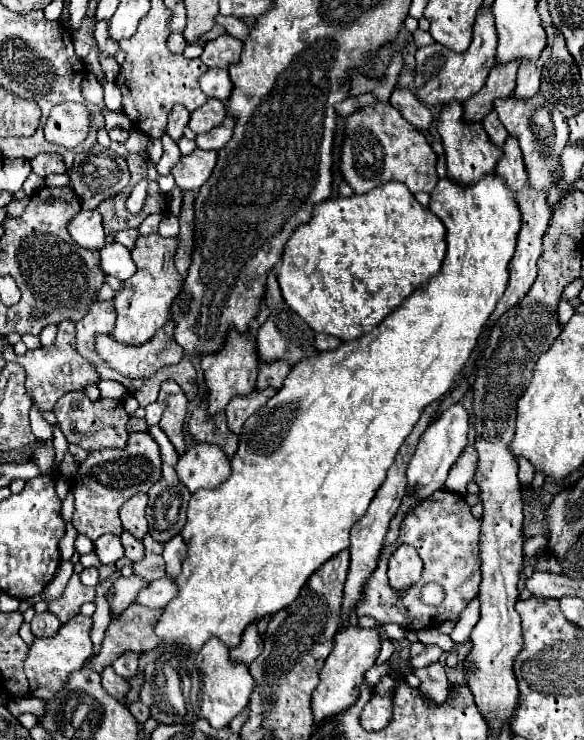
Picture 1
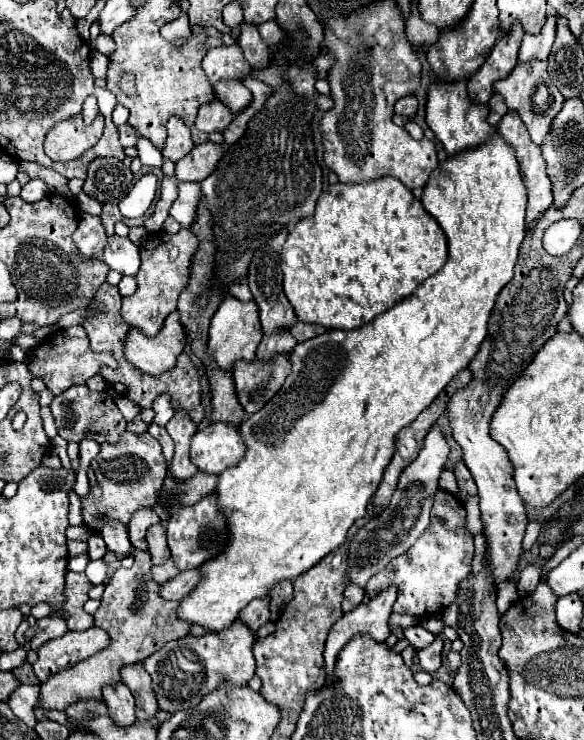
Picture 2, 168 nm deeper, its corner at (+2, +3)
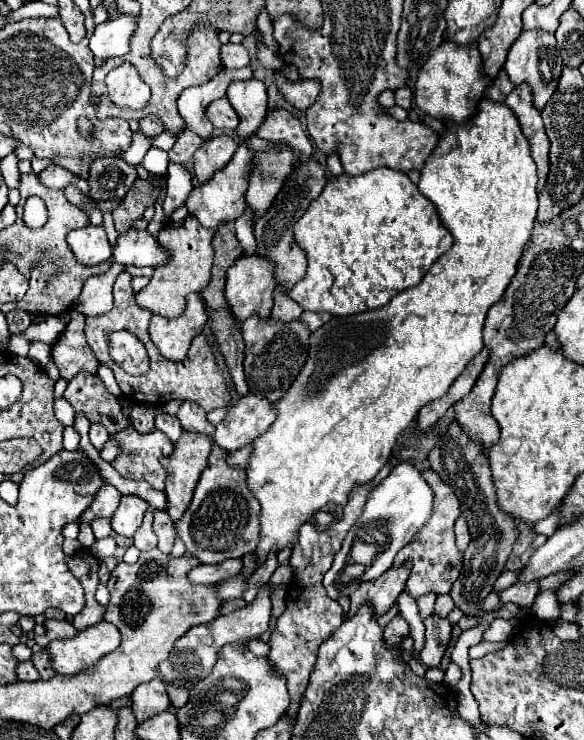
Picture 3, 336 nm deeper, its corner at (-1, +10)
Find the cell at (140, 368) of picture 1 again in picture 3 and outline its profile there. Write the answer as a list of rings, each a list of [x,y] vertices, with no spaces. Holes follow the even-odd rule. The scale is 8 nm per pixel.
[[[197,293],[187,297],[185,311],[177,319],[165,319],[155,315],[149,323],[149,335],[155,347],[169,361],[183,361],[187,357],[191,339],[203,331],[207,323],[207,311]]]

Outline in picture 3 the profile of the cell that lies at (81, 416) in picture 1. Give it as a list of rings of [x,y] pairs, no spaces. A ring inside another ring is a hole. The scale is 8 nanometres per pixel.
[[[83,371],[77,373],[69,381],[63,397],[73,405],[77,413],[85,415],[91,423],[103,425],[111,435],[131,425],[129,417],[123,415],[117,397],[107,391],[107,387],[97,375]]]

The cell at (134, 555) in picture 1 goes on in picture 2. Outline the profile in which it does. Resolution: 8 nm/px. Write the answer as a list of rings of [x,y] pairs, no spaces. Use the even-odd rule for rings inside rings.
[[[134,552],[134,566],[130,570],[116,570],[106,584],[102,604],[94,614],[96,626],[110,632],[110,648],[78,662],[74,668],[62,670],[40,684],[40,696],[36,708],[66,710],[80,700],[102,700],[102,688],[120,682],[120,668],[144,662],[150,654],[160,650],[166,642],[178,640],[190,634],[190,622],[178,620],[178,602],[168,602],[160,596],[160,584],[152,580],[152,560],[148,552]]]

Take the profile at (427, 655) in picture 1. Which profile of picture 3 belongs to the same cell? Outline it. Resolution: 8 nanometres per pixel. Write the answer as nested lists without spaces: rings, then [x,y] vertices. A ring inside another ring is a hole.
[[[427,593],[427,595],[423,595],[419,601],[417,601],[417,605],[419,605],[419,611],[421,611],[421,617],[425,619],[425,617],[429,617],[431,613],[433,613],[433,603],[435,603],[435,595],[433,593]]]

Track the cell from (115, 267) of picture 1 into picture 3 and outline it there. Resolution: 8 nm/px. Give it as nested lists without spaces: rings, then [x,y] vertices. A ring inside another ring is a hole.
[[[129,229],[117,237],[117,245],[113,247],[113,261],[121,265],[135,265],[135,267],[157,267],[165,263],[165,249],[145,231]]]

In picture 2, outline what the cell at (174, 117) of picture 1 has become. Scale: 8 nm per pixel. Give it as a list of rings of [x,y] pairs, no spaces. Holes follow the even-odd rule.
[[[176,116],[168,120],[166,128],[168,128],[168,140],[166,140],[162,154],[166,160],[178,162],[180,158],[184,158],[194,148],[190,128],[186,128],[186,124],[182,124],[182,120],[178,120]]]

